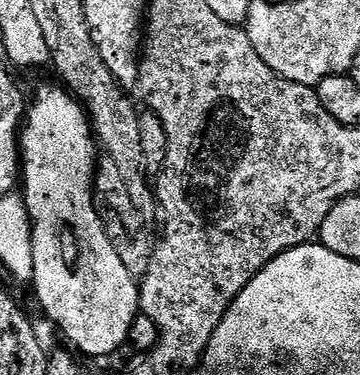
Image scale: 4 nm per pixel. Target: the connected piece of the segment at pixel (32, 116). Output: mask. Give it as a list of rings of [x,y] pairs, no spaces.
[[[64,86],[41,87],[37,91],[37,100],[30,102],[27,107],[27,114],[23,120],[23,130],[19,135],[19,171],[23,176],[23,198],[25,208],[29,211],[29,219],[33,224],[33,256],[35,265],[33,266],[33,278],[31,286],[37,290],[37,299],[41,302],[44,318],[50,320],[54,328],[59,329],[74,343],[74,348],[81,347],[82,351],[91,357],[105,357],[115,352],[121,345],[128,342],[129,330],[141,311],[141,288],[138,280],[133,280],[134,272],[123,254],[122,248],[118,246],[109,230],[106,229],[104,221],[101,219],[101,212],[95,206],[95,196],[93,193],[93,180],[95,178],[95,168],[99,162],[99,147],[95,142],[93,124],[87,114],[81,100]]]

